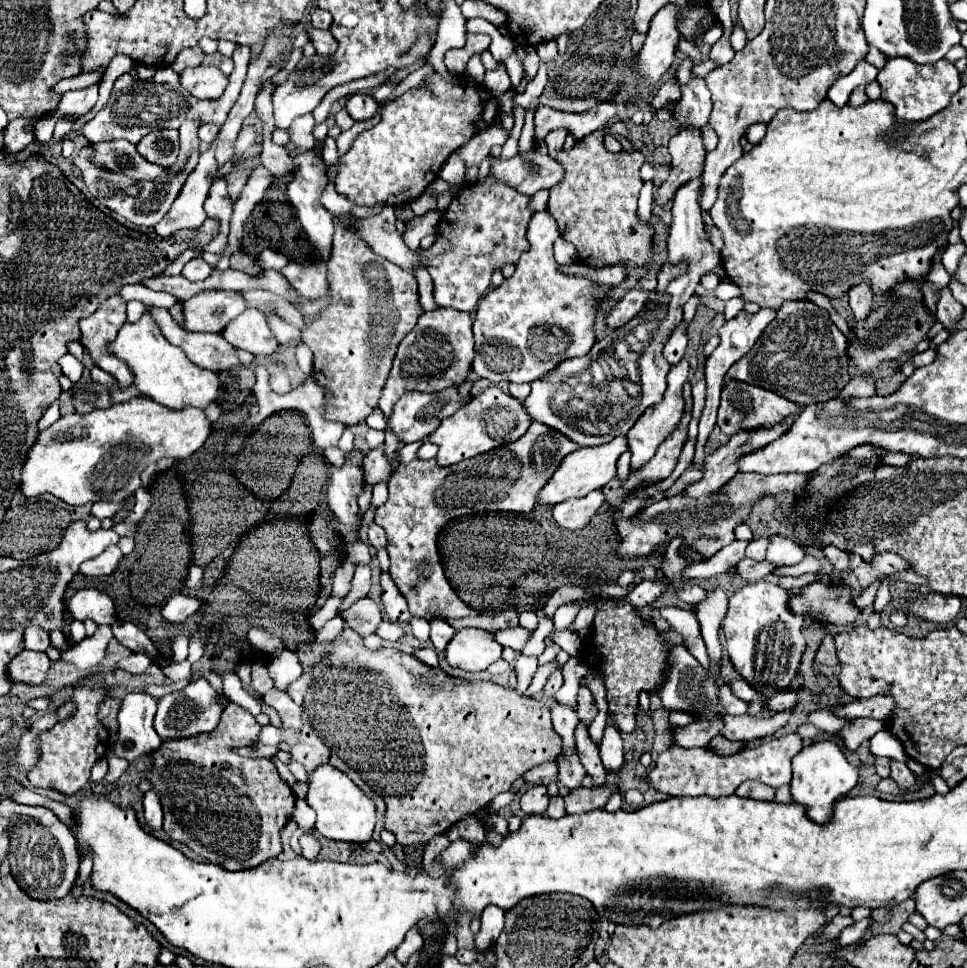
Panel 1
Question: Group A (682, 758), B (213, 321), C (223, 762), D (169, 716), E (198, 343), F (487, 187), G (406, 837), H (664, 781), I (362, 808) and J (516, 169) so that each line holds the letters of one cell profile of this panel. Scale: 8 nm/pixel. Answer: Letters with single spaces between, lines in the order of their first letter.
A H
B
C
D
E
F
G
I
J

